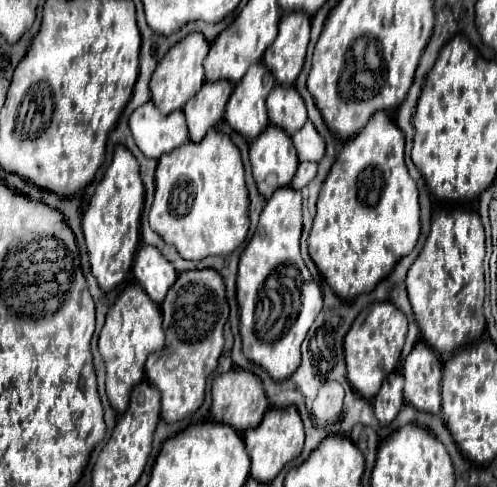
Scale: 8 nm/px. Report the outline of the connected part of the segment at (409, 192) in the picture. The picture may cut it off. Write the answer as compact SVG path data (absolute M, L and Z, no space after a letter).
M379 111L359 135L343 145L323 181L309 235L309 253L323 279L341 299L373 291L419 239L417 187L407 173L403 149L403 131L389 113Z

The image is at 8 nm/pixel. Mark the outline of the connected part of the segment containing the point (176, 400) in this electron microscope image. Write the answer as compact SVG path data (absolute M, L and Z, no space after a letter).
M197 269L197 271L183 271L179 273L173 287L167 291L165 301L161 303L163 315L163 331L165 331L165 347L159 353L151 353L145 363L145 375L149 381L161 391L161 419L165 423L175 423L185 419L187 415L195 413L205 397L205 387L209 375L217 367L217 359L223 351L223 327L229 317L229 305L225 297L225 281L217 269Z

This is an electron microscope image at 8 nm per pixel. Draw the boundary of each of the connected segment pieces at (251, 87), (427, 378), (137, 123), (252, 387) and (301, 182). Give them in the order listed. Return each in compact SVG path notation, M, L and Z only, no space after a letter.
M259 61L249 67L245 77L235 85L231 99L227 101L225 121L249 141L269 125L265 101L273 87L275 79L271 71L267 71L267 67Z
M419 341L411 355L403 361L405 377L405 401L419 411L439 413L441 411L441 363L433 349Z
M153 101L133 111L129 127L137 147L151 159L159 159L163 153L169 153L189 141L183 111L177 109L165 115Z
M231 369L227 373L217 375L213 379L211 399L213 399L211 417L215 421L227 423L235 431L245 431L247 427L255 427L255 423L259 423L259 419L263 419L263 413L269 407L261 379L257 375L253 375L251 371L245 371L245 369Z
M299 163L299 169L291 181L293 189L303 189L307 183L311 183L317 175L317 163Z

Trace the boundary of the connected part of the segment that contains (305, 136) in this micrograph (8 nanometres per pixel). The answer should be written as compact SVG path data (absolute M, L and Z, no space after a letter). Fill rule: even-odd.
M307 121L299 131L295 131L295 135L291 139L297 149L299 161L317 161L317 163L321 161L321 157L325 153L325 141L317 133L317 129L311 121Z

